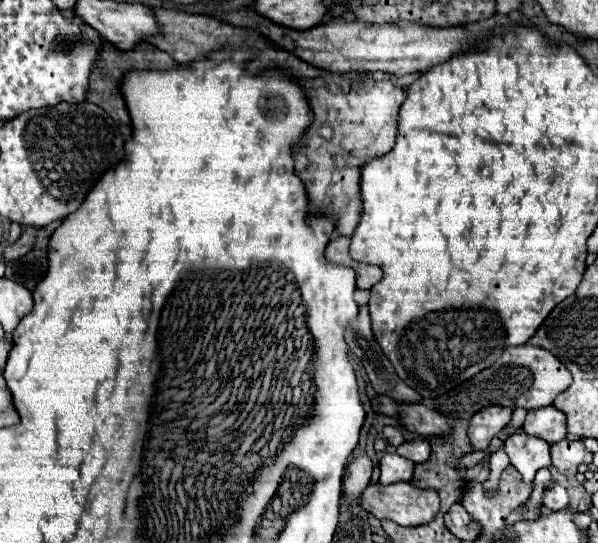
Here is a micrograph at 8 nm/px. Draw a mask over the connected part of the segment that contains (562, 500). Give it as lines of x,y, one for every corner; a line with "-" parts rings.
555,484
553,488
545,490
545,506
559,512
559,510
567,510
569,504
569,494
561,484

